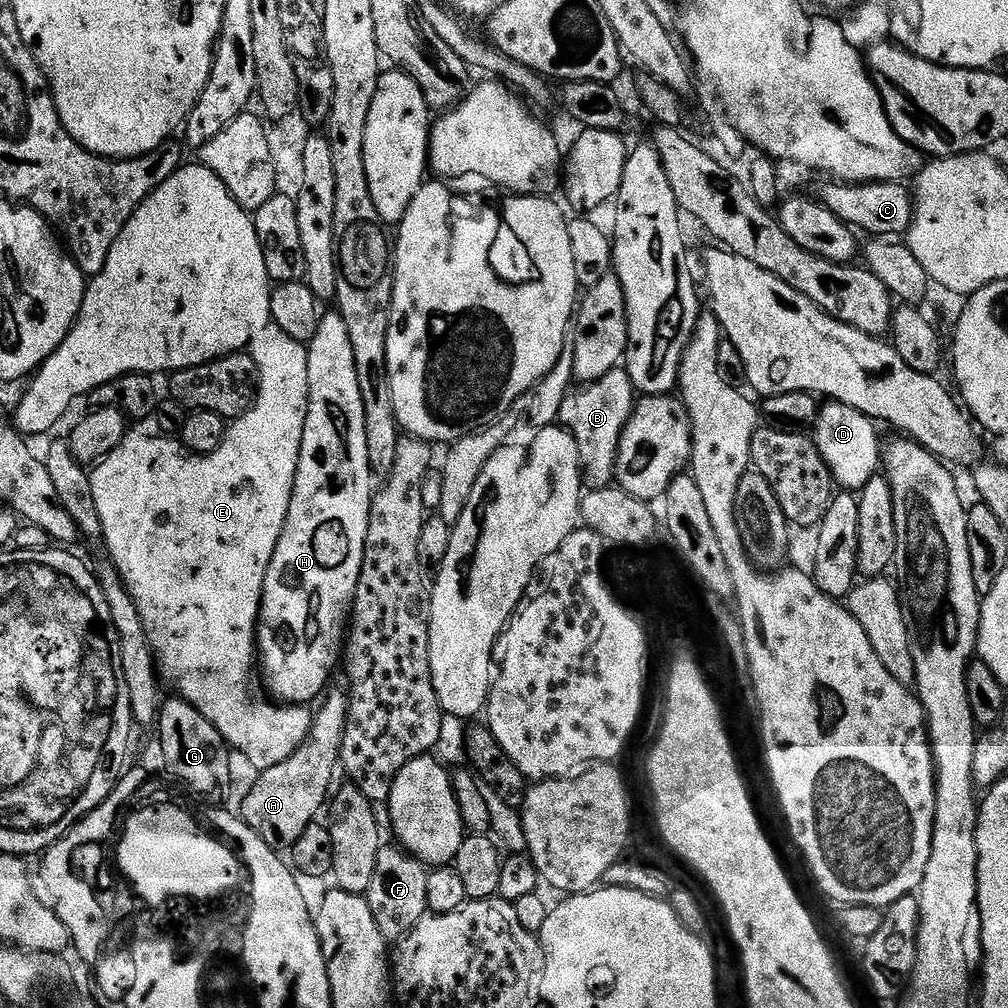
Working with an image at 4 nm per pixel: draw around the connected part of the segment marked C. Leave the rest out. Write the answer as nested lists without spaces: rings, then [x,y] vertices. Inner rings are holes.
[[[873,180],[866,184],[831,183],[818,193],[818,199],[826,206],[826,210],[830,210],[830,214],[834,214],[849,228],[859,230],[861,233],[862,231],[869,232],[868,236],[872,238],[900,238],[907,233],[909,225],[912,224],[914,198],[909,189],[908,192],[904,189],[903,183],[894,180]]]

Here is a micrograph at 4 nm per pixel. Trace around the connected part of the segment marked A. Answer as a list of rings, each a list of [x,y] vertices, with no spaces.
[[[329,689],[321,702],[319,710],[313,713],[311,730],[300,748],[284,762],[279,762],[278,765],[273,765],[270,769],[259,773],[256,776],[257,780],[252,784],[252,789],[245,794],[244,801],[241,802],[240,808],[238,807],[238,814],[250,826],[250,830],[254,830],[254,834],[258,834],[258,838],[262,838],[262,842],[266,842],[266,846],[284,852],[291,851],[294,842],[302,836],[302,831],[308,824],[315,821],[317,817],[315,815],[323,802],[324,806],[327,801],[330,782],[339,767],[342,734],[345,730],[345,718],[348,713],[347,693],[343,689]]]

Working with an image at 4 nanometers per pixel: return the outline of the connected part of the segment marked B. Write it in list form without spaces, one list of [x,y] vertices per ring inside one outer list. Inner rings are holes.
[[[617,366],[614,370],[602,374],[602,378],[589,384],[580,384],[575,390],[569,391],[562,402],[558,420],[567,428],[578,446],[580,478],[587,491],[593,492],[613,483],[622,430],[632,416],[637,399],[638,393],[632,379],[628,377],[627,368]]]

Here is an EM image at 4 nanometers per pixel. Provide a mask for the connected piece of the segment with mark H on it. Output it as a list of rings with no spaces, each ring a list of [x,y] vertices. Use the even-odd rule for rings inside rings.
[[[339,311],[323,313],[316,327],[316,332],[307,341],[308,349],[308,413],[306,426],[302,434],[302,450],[298,454],[298,470],[294,490],[290,498],[290,510],[286,514],[286,522],[282,526],[282,534],[278,538],[278,546],[274,546],[274,558],[270,558],[270,566],[266,570],[266,582],[261,594],[260,620],[256,624],[256,651],[258,653],[258,672],[264,675],[264,684],[268,687],[267,695],[273,701],[285,705],[311,705],[311,700],[321,695],[329,687],[328,679],[332,671],[337,671],[342,660],[342,649],[346,643],[346,625],[350,620],[352,600],[356,596],[358,578],[362,570],[362,554],[366,546],[366,530],[370,522],[370,510],[374,495],[374,477],[370,458],[366,454],[366,410],[362,406],[362,390],[358,390],[358,370],[354,366],[354,348],[350,346],[350,330],[346,330],[346,322]]]

